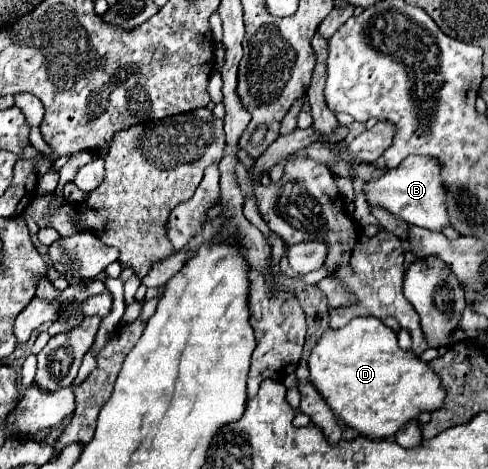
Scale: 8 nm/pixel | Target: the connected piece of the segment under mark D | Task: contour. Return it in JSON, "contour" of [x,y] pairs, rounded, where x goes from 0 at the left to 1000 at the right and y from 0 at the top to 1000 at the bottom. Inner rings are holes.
{"contour":[[[727,676],[699,701],[670,701],[633,757],[633,812],[707,910],[760,936],[793,936],[809,928],[838,893],[855,893],[863,876],[883,881],[900,872],[912,851],[904,808],[850,753],[826,748],[814,736],[814,714],[773,676]]]}

